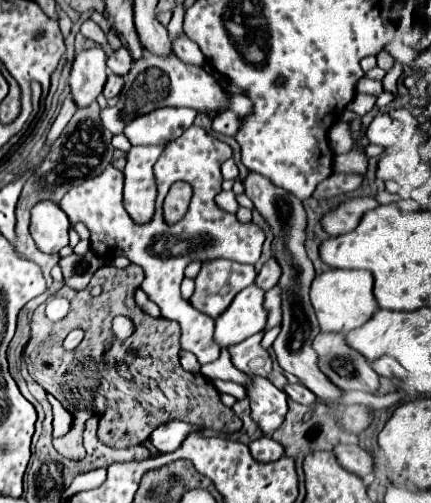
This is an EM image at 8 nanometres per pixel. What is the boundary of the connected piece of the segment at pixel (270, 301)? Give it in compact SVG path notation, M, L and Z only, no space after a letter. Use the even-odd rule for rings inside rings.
M273 287L271 291L265 293L263 307L267 311L267 325L263 329L263 333L265 333L265 331L269 331L269 329L279 325L279 287Z

